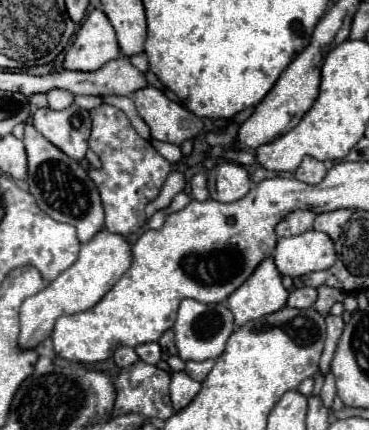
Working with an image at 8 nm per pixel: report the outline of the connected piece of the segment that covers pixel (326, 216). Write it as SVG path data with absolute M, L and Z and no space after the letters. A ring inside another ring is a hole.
M347 208L317 214L313 230L321 230L321 232L329 234L333 240L337 240L341 230L343 230L343 226L345 226L345 222L349 220L349 216L351 216L351 210L347 210Z

